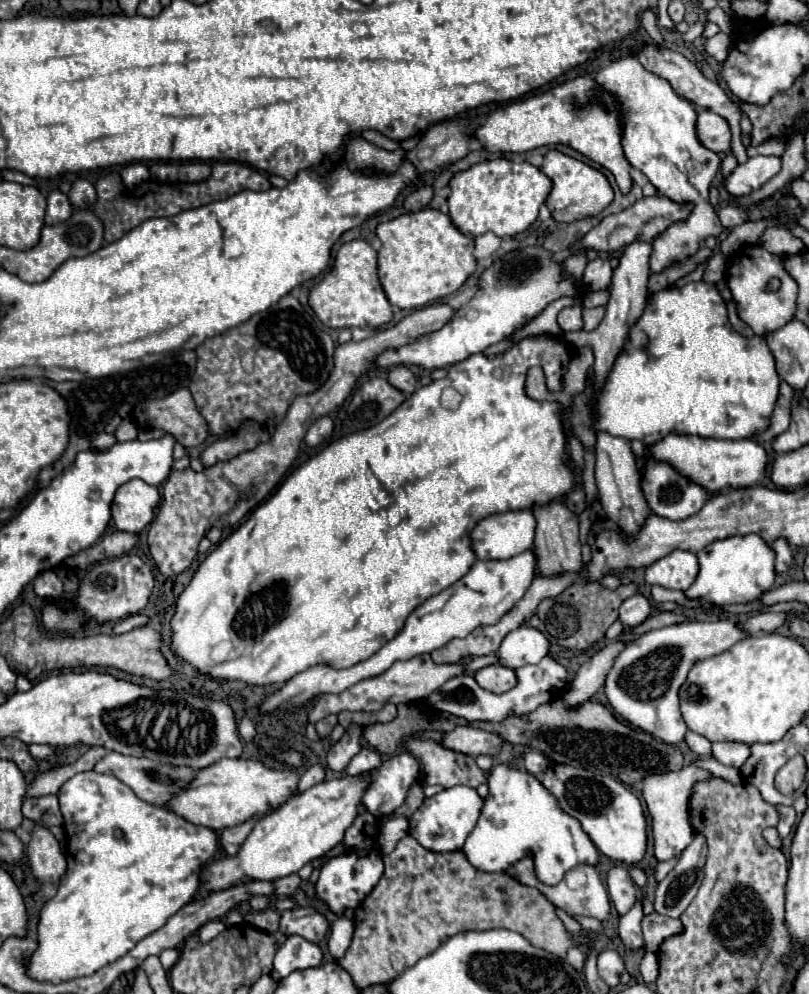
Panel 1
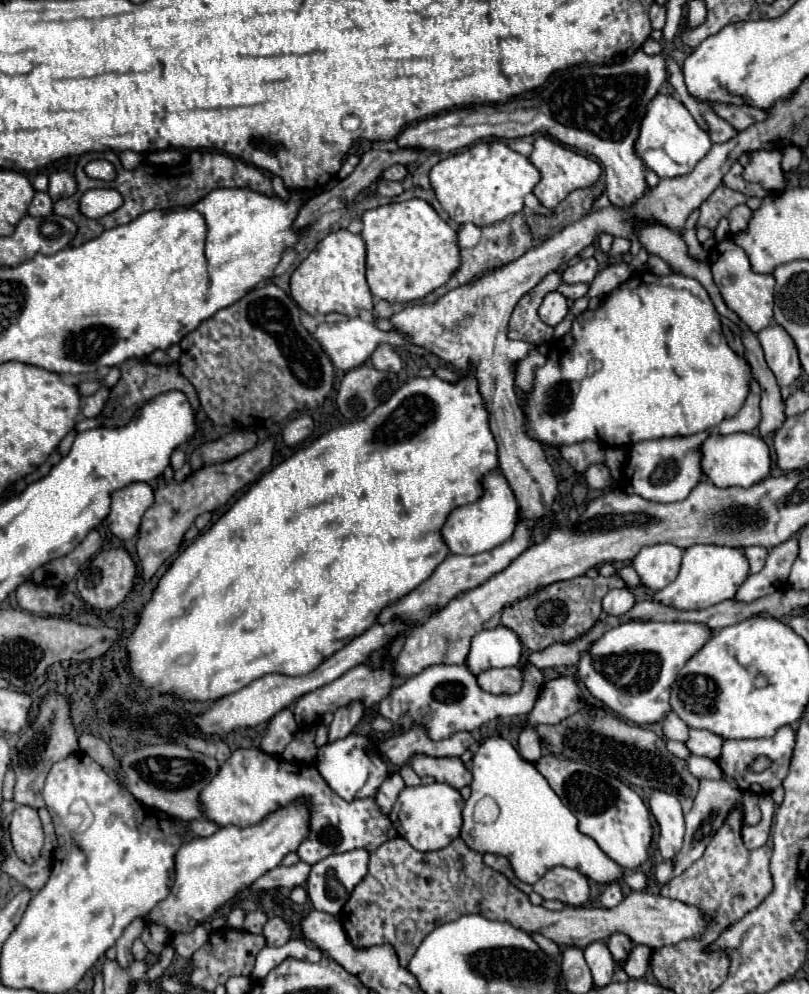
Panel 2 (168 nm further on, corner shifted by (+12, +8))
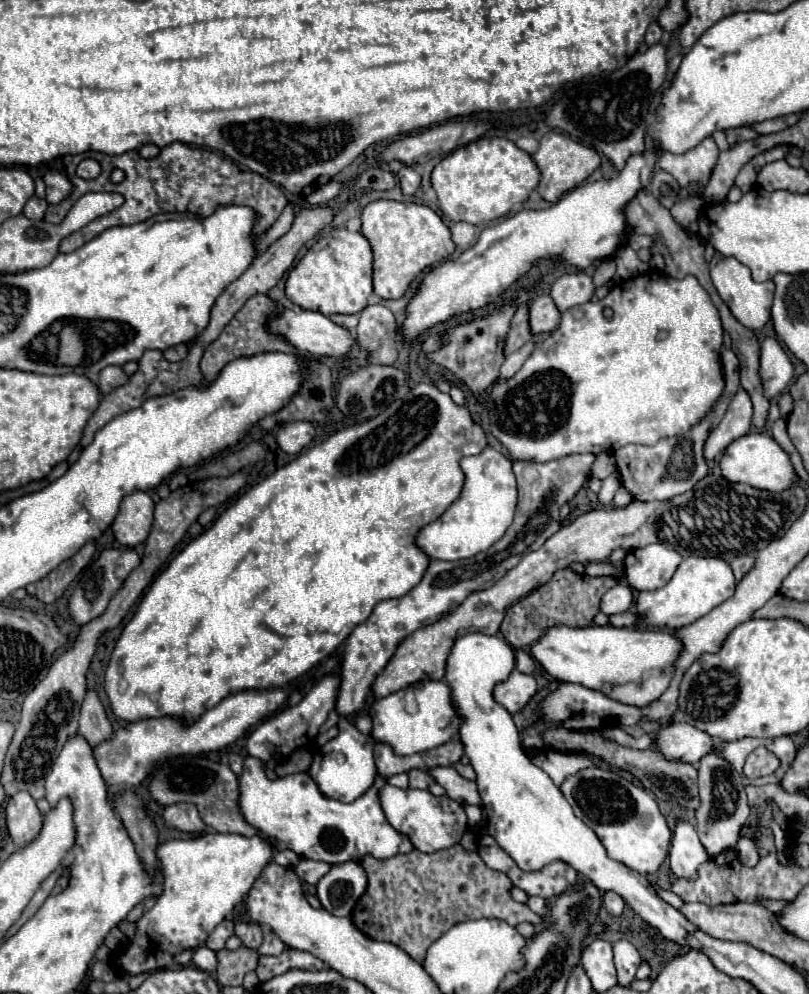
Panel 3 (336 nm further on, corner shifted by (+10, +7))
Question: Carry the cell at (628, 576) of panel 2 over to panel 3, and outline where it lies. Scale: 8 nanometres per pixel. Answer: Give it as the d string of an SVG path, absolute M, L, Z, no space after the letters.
M589 563L587 569L585 569L587 575L593 575L593 577L615 577L615 579L623 579L625 573L623 569L617 569L615 565L611 563Z

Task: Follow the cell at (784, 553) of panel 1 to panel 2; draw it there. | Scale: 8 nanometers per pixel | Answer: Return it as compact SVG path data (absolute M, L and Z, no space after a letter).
M749 546L749 548L743 550L743 554L745 554L745 558L749 560L749 570L751 570L751 574L757 574L757 572L763 568L763 564L765 564L767 550L761 548L761 546Z

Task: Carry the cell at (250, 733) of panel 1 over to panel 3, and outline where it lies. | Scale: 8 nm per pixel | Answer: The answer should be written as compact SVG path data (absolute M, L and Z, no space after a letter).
M245 757L243 773L239 775L239 811L243 819L267 835L295 851L299 857L343 863L361 861L365 855L387 859L399 853L409 853L409 837L395 831L381 809L379 791L387 783L385 777L377 777L373 787L353 803L341 803L321 793L309 773L291 773L277 779L267 779L263 761L257 757Z

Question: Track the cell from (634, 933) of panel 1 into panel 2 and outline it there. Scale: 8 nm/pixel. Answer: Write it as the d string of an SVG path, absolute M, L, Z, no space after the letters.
M613 934L613 936L609 936L607 946L609 946L609 952L611 952L613 960L619 962L619 964L623 964L627 960L631 948L633 948L633 942L625 934Z

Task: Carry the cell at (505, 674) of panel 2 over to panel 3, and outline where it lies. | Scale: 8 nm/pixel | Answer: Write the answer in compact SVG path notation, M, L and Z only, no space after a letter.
M513 669L505 681L495 685L493 699L509 713L517 713L535 695L535 689L537 689L537 683L533 675L525 675Z

